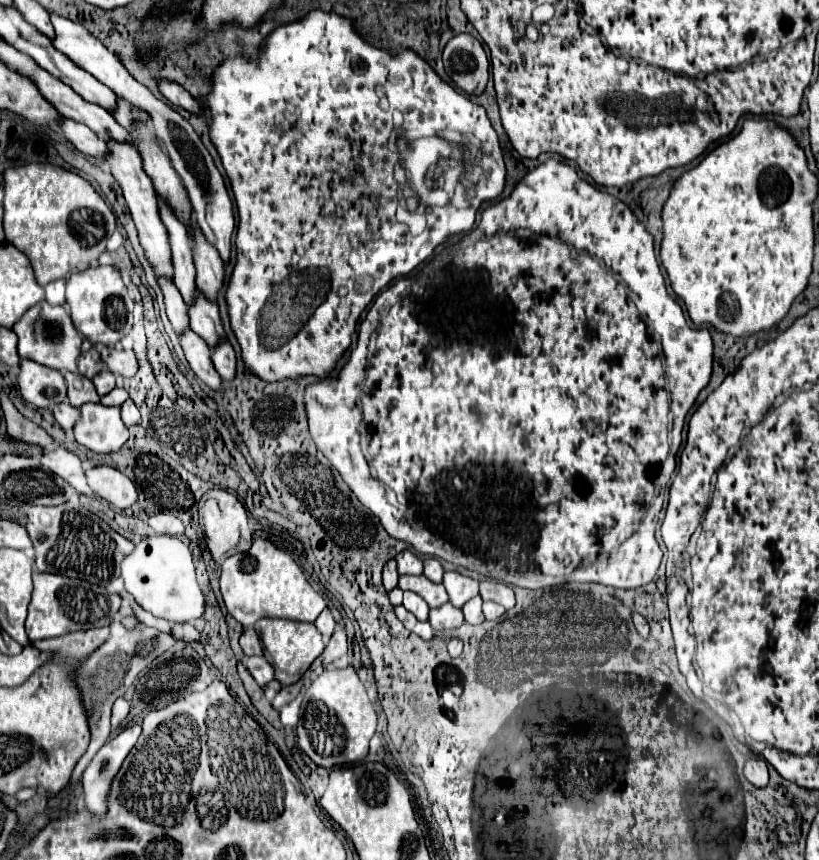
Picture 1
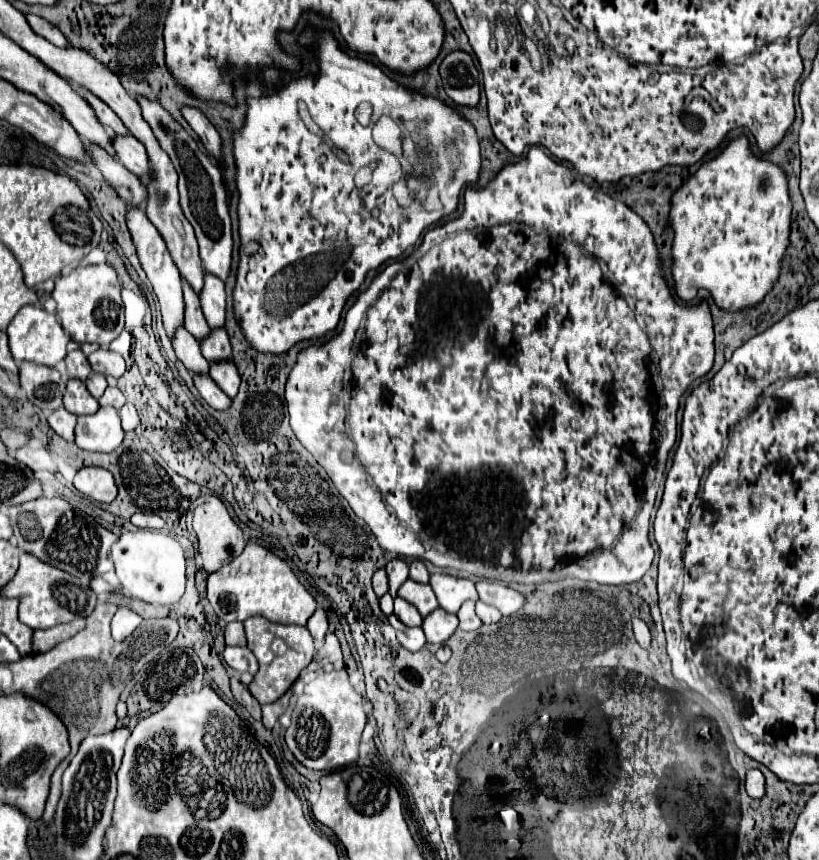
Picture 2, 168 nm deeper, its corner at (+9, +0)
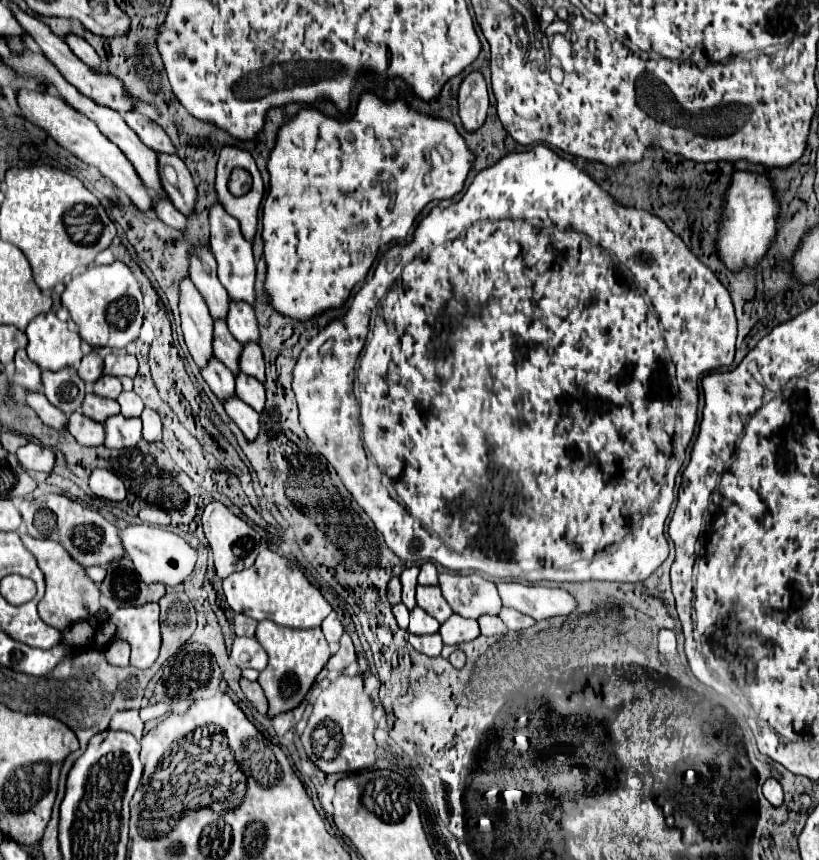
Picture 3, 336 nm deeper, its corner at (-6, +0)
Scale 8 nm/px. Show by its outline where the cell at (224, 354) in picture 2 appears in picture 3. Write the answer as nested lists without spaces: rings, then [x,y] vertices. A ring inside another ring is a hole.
[[[244,343],[240,353],[240,371],[264,381],[264,359],[258,343]]]

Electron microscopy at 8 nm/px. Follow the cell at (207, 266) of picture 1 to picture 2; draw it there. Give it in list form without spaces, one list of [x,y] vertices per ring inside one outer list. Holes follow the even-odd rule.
[[[205,275],[205,287],[203,287],[199,299],[201,299],[201,307],[203,307],[209,327],[211,329],[223,327],[227,295],[225,295],[225,285],[221,283],[221,279],[213,279],[211,275]]]

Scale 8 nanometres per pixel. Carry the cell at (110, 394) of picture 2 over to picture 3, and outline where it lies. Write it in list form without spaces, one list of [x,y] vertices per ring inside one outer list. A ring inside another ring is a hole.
[[[122,391],[120,397],[116,399],[122,407],[122,415],[130,415],[130,417],[138,417],[144,409],[142,405],[142,399],[134,393],[134,391]]]

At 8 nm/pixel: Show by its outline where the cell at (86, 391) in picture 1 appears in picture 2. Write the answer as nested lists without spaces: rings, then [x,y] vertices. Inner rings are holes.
[[[77,379],[67,381],[67,393],[65,393],[63,403],[65,403],[67,411],[75,413],[75,415],[91,415],[93,411],[99,409],[97,399],[91,397],[85,383],[77,381]]]

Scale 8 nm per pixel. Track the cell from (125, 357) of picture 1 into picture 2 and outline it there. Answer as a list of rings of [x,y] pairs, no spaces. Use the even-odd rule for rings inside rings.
[[[97,349],[95,353],[89,355],[89,363],[93,367],[95,373],[101,375],[111,375],[115,379],[119,379],[125,373],[125,361],[119,353],[113,353],[109,349]]]

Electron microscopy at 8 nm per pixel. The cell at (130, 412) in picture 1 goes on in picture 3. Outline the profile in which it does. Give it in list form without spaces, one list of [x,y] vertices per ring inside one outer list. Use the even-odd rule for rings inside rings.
[[[144,409],[142,413],[142,423],[144,423],[144,439],[146,441],[158,441],[160,439],[160,433],[162,433],[162,427],[160,427],[160,417],[154,409]]]

